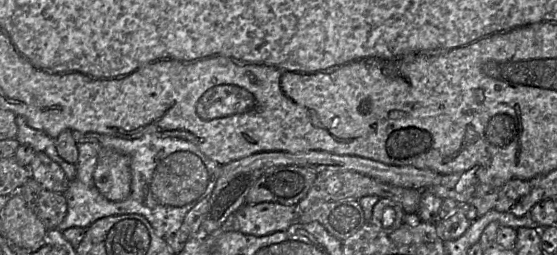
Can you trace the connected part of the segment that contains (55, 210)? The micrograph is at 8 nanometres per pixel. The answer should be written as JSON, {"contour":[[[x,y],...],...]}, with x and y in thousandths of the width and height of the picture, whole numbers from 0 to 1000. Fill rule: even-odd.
{"contour":[[[57,698],[50,702],[29,757],[43,780],[48,812],[86,906],[101,898],[120,839],[115,765],[79,741]]]}

